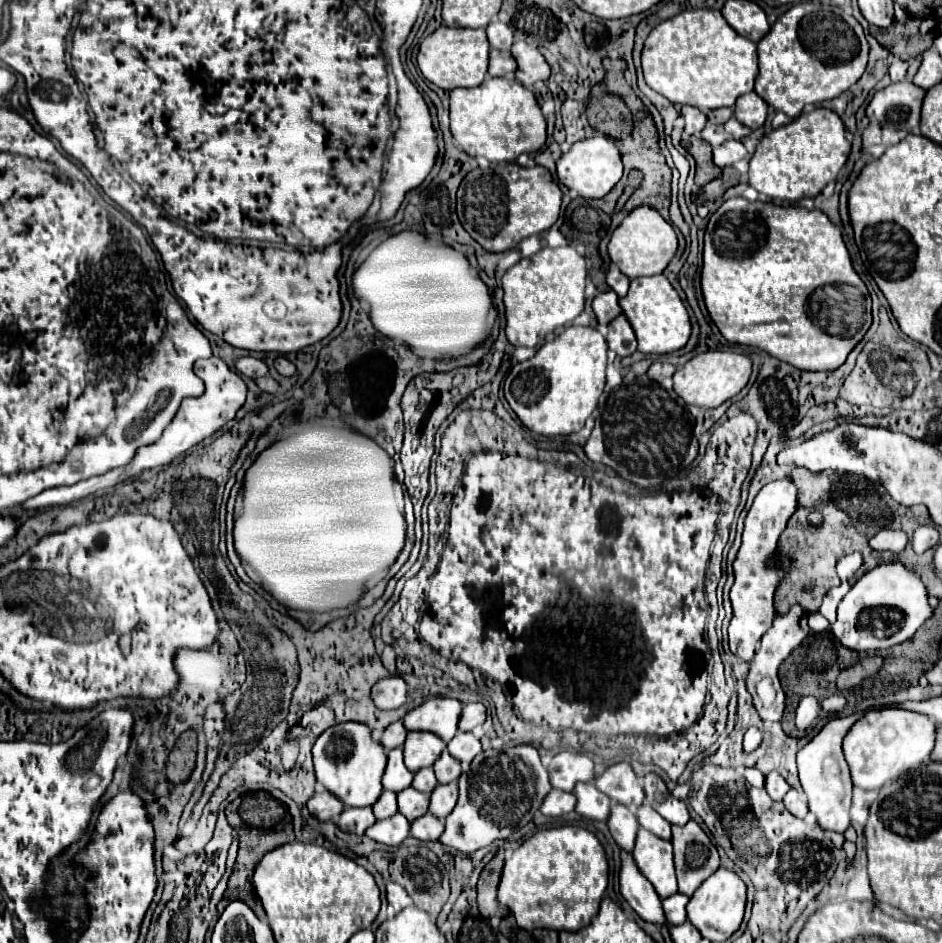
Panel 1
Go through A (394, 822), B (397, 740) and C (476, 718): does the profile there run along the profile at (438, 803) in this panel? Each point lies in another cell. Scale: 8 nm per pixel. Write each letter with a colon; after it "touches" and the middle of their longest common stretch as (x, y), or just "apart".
A: apart
B: apart
C: apart

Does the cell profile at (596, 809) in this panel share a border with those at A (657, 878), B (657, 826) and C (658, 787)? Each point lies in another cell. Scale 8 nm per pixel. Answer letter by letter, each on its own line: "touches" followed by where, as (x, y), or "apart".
A: apart
B: apart
C: apart

